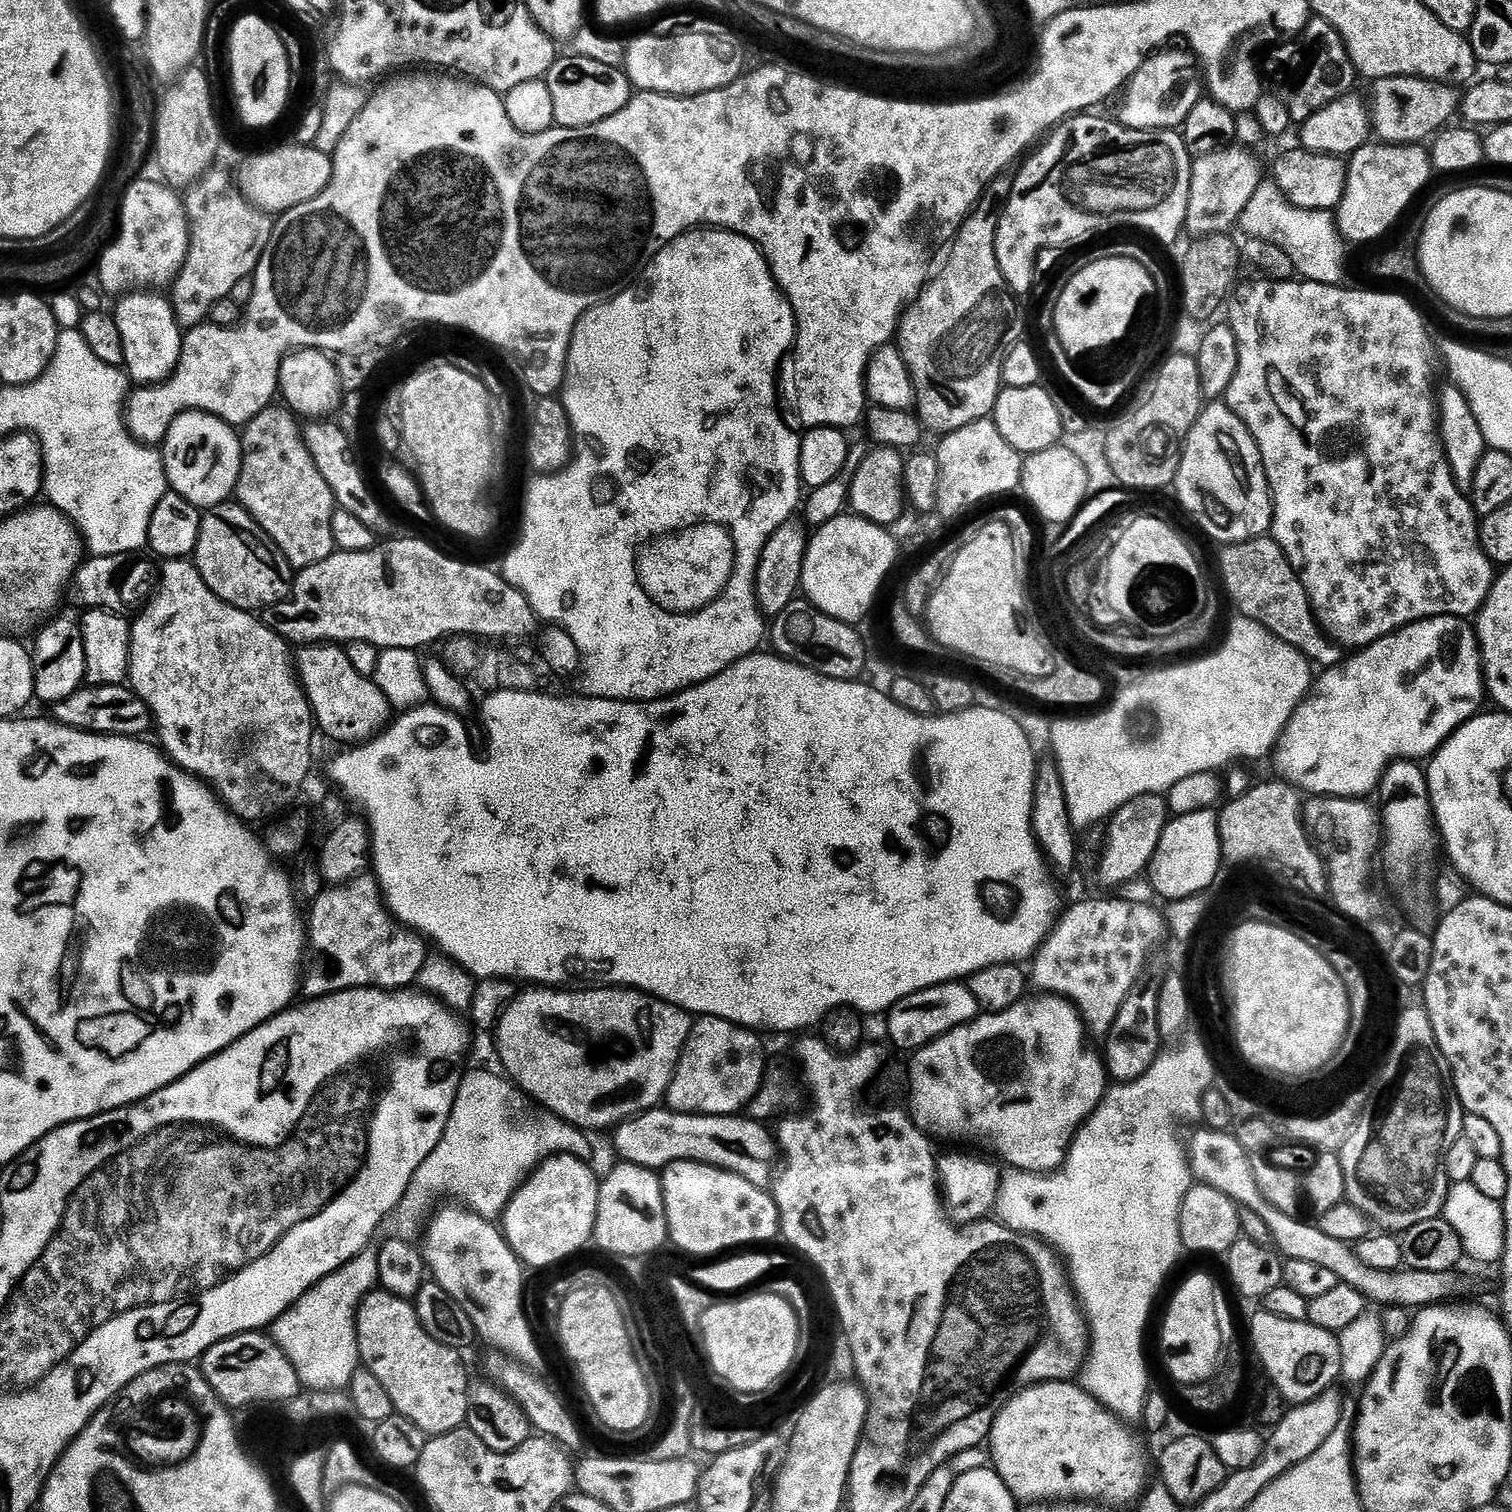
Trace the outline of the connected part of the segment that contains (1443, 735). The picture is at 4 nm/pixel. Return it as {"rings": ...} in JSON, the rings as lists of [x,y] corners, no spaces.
{"rings":[[[1459,616],[1416,620],[1320,673],[1274,749],[1276,768],[1281,772],[1277,773],[1301,793],[1313,797],[1371,797],[1383,781],[1384,769],[1393,760],[1420,762],[1431,757],[1452,733],[1481,711],[1480,703],[1486,700],[1480,641],[1473,625]]]}

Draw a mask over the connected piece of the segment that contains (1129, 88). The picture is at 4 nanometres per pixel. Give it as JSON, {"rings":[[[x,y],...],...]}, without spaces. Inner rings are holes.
{"rings":[[[1160,50],[1149,56],[1126,85],[1126,91],[1123,93],[1124,105],[1120,108],[1118,120],[1127,128],[1151,132],[1179,129],[1190,109],[1196,105],[1197,97],[1201,95],[1201,85],[1192,84],[1196,76],[1198,80],[1198,72],[1192,69],[1193,53],[1188,50],[1164,51],[1168,50]]]}

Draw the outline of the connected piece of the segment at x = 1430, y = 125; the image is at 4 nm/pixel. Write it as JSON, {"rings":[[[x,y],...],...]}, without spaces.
{"rings":[[[1391,76],[1371,81],[1370,87],[1372,89],[1366,95],[1370,128],[1375,139],[1386,144],[1420,144],[1424,139],[1427,141],[1435,137],[1451,121],[1448,119],[1457,115],[1462,99],[1461,93],[1453,85],[1441,84],[1438,80],[1424,80],[1421,76]]]}

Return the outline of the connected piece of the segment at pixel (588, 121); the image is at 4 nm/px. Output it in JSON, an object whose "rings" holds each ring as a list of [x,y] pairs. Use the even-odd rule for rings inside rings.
{"rings":[[[571,54],[561,55],[552,65],[546,77],[551,101],[554,104],[554,120],[557,128],[589,128],[610,114],[618,114],[634,95],[627,75],[620,68],[602,66],[602,62],[590,62]]]}

